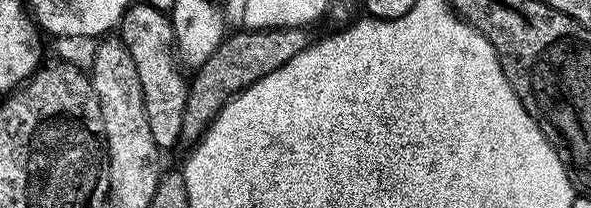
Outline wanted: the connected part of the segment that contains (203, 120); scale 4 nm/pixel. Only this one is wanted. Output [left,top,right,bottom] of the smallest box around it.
[181,26,313,144]

